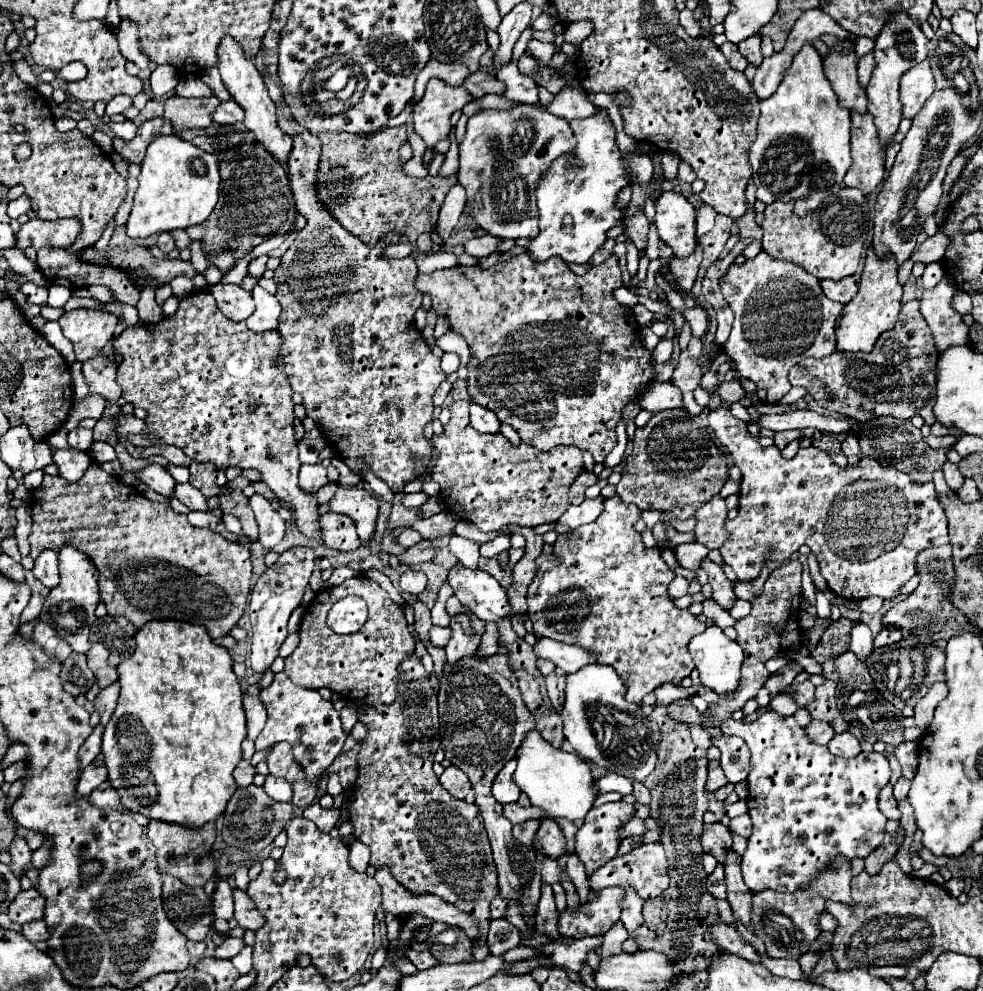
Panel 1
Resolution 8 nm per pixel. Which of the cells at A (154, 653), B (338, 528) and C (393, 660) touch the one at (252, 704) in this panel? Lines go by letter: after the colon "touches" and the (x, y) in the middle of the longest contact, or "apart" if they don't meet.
A: touches (244, 714)
B: apart
C: apart

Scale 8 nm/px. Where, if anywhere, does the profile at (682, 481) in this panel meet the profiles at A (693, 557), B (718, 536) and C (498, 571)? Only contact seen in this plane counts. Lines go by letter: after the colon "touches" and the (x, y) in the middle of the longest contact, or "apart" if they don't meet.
A: apart
B: touches (704, 503)
C: apart

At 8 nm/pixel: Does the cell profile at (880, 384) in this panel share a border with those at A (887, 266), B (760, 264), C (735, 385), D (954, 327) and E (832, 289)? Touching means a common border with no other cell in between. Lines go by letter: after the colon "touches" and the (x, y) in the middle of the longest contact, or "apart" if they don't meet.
A: touches (876, 339)
B: touches (802, 359)
C: apart
D: touches (926, 323)
E: apart

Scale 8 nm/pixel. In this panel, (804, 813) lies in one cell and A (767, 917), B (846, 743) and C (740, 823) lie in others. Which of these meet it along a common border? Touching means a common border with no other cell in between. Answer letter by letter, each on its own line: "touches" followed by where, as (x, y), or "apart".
A: touches (810, 881)
B: touches (841, 756)
C: touches (751, 823)

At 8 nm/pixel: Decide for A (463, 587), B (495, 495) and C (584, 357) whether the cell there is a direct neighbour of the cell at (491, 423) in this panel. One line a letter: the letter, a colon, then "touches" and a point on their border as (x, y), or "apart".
A: apart
B: touches (483, 432)
C: touches (489, 409)

